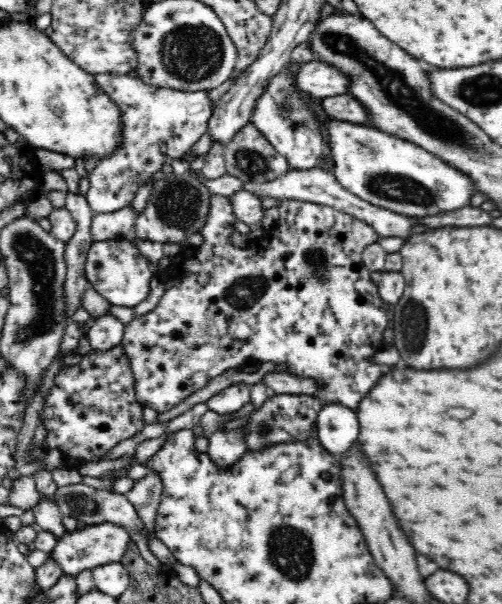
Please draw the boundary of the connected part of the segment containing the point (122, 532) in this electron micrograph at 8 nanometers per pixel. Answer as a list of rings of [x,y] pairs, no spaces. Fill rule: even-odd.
[[[102,522],[83,529],[64,532],[62,538],[57,539],[56,546],[49,556],[56,560],[65,575],[75,578],[84,570],[92,571],[95,567],[108,562],[121,562],[128,550],[128,542],[132,544],[130,531],[111,522]]]

